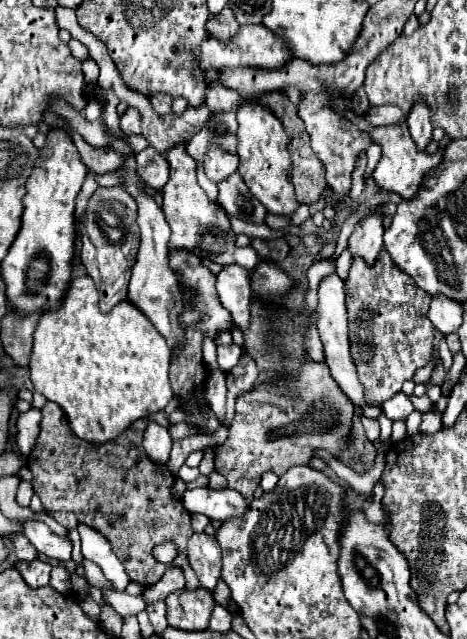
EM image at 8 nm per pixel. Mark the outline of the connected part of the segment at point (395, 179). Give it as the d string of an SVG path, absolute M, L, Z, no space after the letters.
M340 97L340 101L332 101L334 111L340 116L350 120L359 129L367 132L371 136L371 140L375 140L381 148L383 148L383 156L373 172L375 182L379 184L381 190L387 192L397 192L406 200L406 194L417 194L423 176L427 170L435 168L441 160L437 160L437 156L427 156L423 152L419 152L419 148L415 146L415 142L411 142L411 134L407 130L407 124L391 124L391 126L371 126L362 116L357 115L351 109L351 100Z

